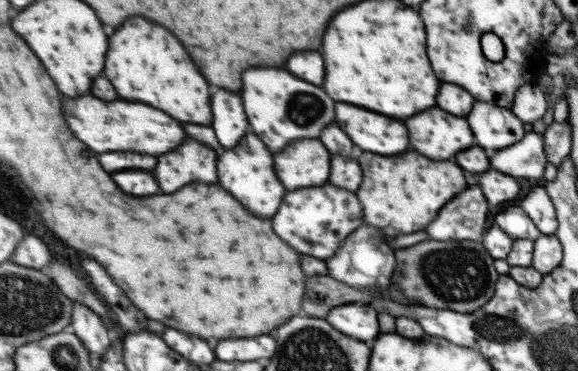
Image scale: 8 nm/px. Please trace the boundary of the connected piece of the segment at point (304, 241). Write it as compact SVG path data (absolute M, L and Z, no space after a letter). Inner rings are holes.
M330 182L324 183L324 186L311 186L290 192L290 196L286 196L286 204L282 204L282 212L274 216L274 228L278 228L278 236L282 236L282 240L294 244L298 252L318 256L320 260L336 255L344 245L344 240L349 237L348 234L360 226L362 206L356 194L332 186Z

